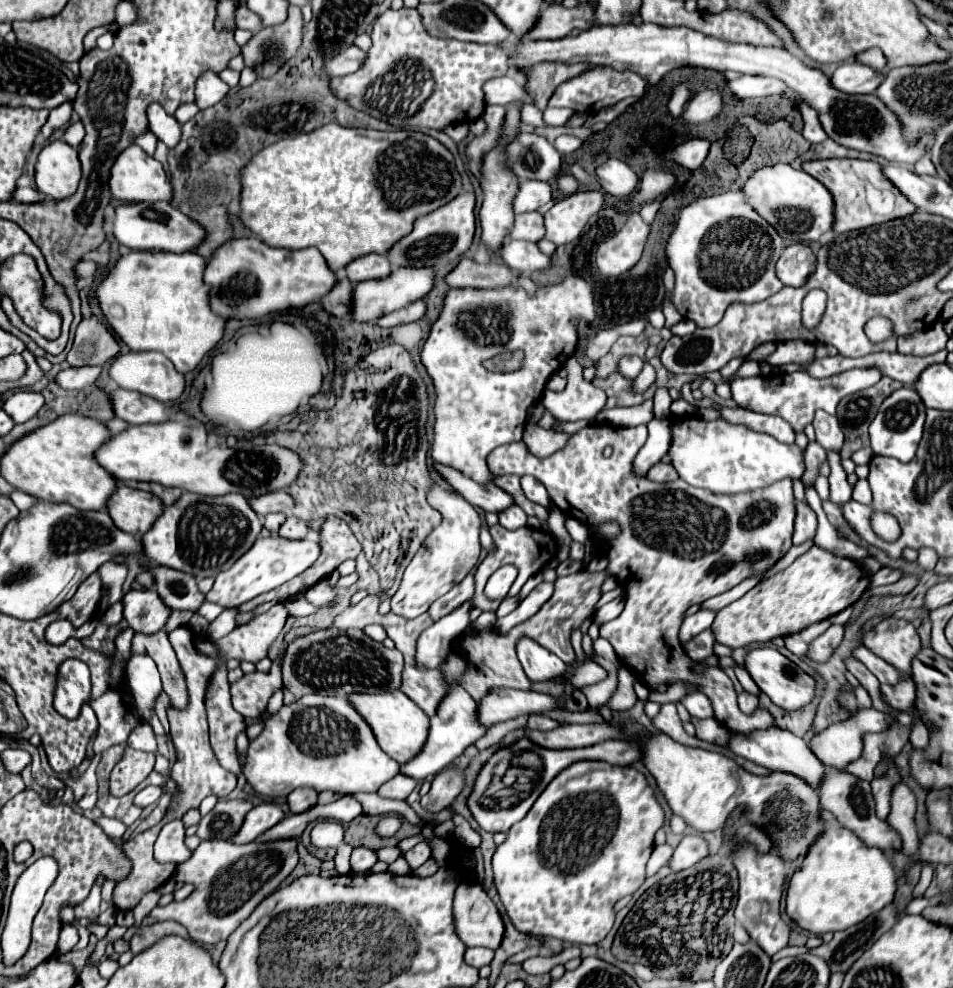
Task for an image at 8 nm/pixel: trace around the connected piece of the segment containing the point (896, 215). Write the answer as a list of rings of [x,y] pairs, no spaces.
[[[826,159],[826,161],[806,161],[802,165],[806,173],[818,179],[834,195],[834,231],[848,233],[856,229],[866,229],[892,219],[902,219],[914,215],[918,209],[890,183],[882,173],[882,167],[874,161],[860,159]]]

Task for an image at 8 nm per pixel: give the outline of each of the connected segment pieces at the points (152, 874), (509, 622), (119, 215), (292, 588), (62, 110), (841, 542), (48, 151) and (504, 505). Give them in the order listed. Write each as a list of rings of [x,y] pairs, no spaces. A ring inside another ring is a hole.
[[[162,821],[160,825],[156,825],[154,829],[144,831],[144,833],[136,835],[134,839],[130,839],[130,841],[124,843],[124,853],[126,853],[126,857],[130,859],[132,867],[130,867],[128,877],[122,879],[122,881],[118,881],[118,885],[116,885],[116,891],[114,891],[114,897],[112,897],[116,909],[120,909],[120,911],[132,911],[148,891],[158,889],[158,887],[160,887],[162,883],[166,883],[166,881],[172,877],[172,873],[176,871],[176,863],[158,863],[158,861],[154,859],[154,841],[156,841],[162,825],[164,825],[164,821]]]
[[[540,583],[538,587],[534,587],[530,591],[530,595],[510,615],[506,615],[506,617],[502,617],[502,619],[496,621],[496,629],[498,631],[508,631],[510,627],[514,627],[514,625],[526,621],[528,617],[532,617],[550,599],[552,591],[554,591],[552,583]]]
[[[150,203],[150,205],[120,205],[114,217],[114,235],[120,245],[130,249],[144,249],[144,251],[170,251],[170,253],[186,253],[200,247],[208,231],[170,203]]]
[[[328,517],[328,519],[324,521],[324,525],[322,525],[322,535],[320,535],[320,545],[322,545],[322,553],[320,553],[320,557],[316,559],[316,563],[314,563],[312,567],[308,567],[304,573],[300,573],[298,577],[290,579],[288,583],[284,583],[284,585],[280,585],[280,587],[276,587],[276,589],[272,589],[272,591],[268,591],[268,593],[254,597],[254,599],[248,601],[248,603],[244,603],[244,605],[240,607],[240,611],[252,611],[256,605],[260,605],[260,603],[264,603],[264,601],[272,601],[272,599],[278,599],[278,597],[296,595],[298,591],[306,591],[308,587],[312,587],[314,583],[318,583],[324,575],[332,573],[342,561],[346,561],[346,559],[356,559],[358,553],[362,551],[360,543],[358,543],[358,539],[354,537],[354,533],[350,531],[350,527],[348,527],[342,519],[338,519],[338,517]]]
[[[66,103],[66,105],[60,105],[60,107],[56,107],[56,109],[52,109],[48,121],[46,121],[44,127],[42,127],[42,137],[48,139],[56,129],[66,127],[66,125],[70,123],[70,117],[72,117],[72,105],[68,105],[68,103]]]
[[[806,487],[806,501],[810,507],[814,507],[814,513],[818,517],[818,531],[814,537],[814,543],[834,555],[840,557],[848,557],[848,559],[862,559],[866,557],[866,551],[862,547],[858,547],[852,541],[846,541],[838,535],[838,531],[830,525],[824,509],[822,509],[822,501],[818,497],[818,493],[812,487]]]
[[[52,141],[42,149],[36,163],[38,191],[48,199],[62,201],[72,197],[82,179],[82,165],[78,151],[66,141]]]
[[[434,463],[434,467],[472,505],[478,505],[478,507],[482,507],[486,511],[498,513],[498,511],[504,511],[504,509],[508,509],[508,507],[512,507],[516,503],[510,493],[496,487],[494,483],[480,485],[480,483],[474,483],[472,479],[466,479],[464,475],[458,475],[458,471],[450,471],[450,467],[442,467],[438,463]]]

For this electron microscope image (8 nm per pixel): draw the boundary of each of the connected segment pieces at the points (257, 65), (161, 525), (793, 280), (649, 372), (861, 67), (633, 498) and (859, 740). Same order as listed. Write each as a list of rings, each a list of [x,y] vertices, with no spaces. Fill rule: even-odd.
[[[300,7],[288,9],[288,19],[282,25],[266,27],[256,33],[244,47],[246,67],[256,71],[258,79],[272,77],[282,65],[292,59],[302,47],[304,39],[304,19]]]
[[[182,493],[182,497],[164,509],[154,527],[142,537],[144,553],[150,561],[178,571],[196,575],[196,579],[216,577],[226,567],[234,565],[246,553],[262,531],[262,521],[250,507],[244,495],[230,493],[224,497],[200,497],[196,493]]]
[[[796,243],[784,249],[778,259],[778,279],[788,287],[802,287],[808,281],[810,273],[816,269],[816,255],[808,245]]]
[[[644,363],[642,373],[634,379],[634,389],[636,389],[638,393],[642,393],[642,391],[646,391],[654,381],[656,381],[656,371],[654,371],[654,367],[652,367],[650,363]]]
[[[846,61],[832,75],[834,87],[850,95],[876,93],[876,89],[884,79],[886,79],[886,71],[876,71],[860,61]]]
[[[590,425],[570,437],[566,447],[546,459],[538,459],[530,455],[524,443],[512,443],[504,447],[496,447],[488,455],[488,467],[494,475],[532,475],[546,489],[552,503],[570,517],[580,519],[582,523],[594,527],[608,519],[620,523],[622,533],[608,541],[602,551],[608,555],[608,571],[614,575],[620,585],[628,583],[626,589],[626,609],[612,621],[600,625],[600,637],[608,639],[616,649],[618,657],[624,665],[634,669],[640,679],[648,687],[656,687],[660,683],[684,681],[696,683],[700,691],[704,691],[714,707],[714,715],[718,723],[734,733],[748,733],[752,729],[766,729],[772,725],[772,717],[768,711],[758,709],[754,715],[744,715],[736,703],[736,691],[728,675],[720,667],[712,667],[702,675],[694,675],[692,661],[684,653],[678,641],[678,627],[682,623],[682,613],[696,603],[702,603],[708,597],[720,595],[734,585],[750,579],[766,569],[770,569],[778,559],[784,557],[788,547],[792,545],[792,529],[796,519],[796,505],[792,493],[792,479],[782,479],[766,489],[738,493],[738,495],[714,495],[706,489],[690,487],[686,481],[676,479],[672,483],[654,483],[646,477],[634,479],[630,475],[630,465],[638,449],[646,441],[646,425],[638,427],[610,427],[610,425]],[[612,447],[612,455],[604,457],[604,449]]]
[[[862,709],[816,733],[810,739],[810,747],[824,765],[842,769],[860,759],[864,751],[864,737],[868,733],[878,733],[886,727],[886,723],[886,715],[878,715],[874,709]]]

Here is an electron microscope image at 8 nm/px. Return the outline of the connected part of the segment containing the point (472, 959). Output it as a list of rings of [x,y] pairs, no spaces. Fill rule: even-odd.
[[[468,947],[464,953],[464,961],[476,969],[480,969],[482,965],[488,965],[494,957],[494,951],[486,949],[486,947]]]

